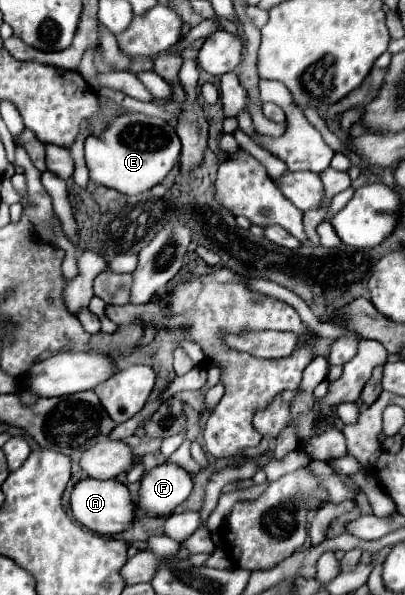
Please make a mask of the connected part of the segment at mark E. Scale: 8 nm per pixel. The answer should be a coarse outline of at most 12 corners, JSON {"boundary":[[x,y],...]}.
{"boundary":[[130,112],[86,138],[90,180],[126,196],[178,164],[166,120]]}

